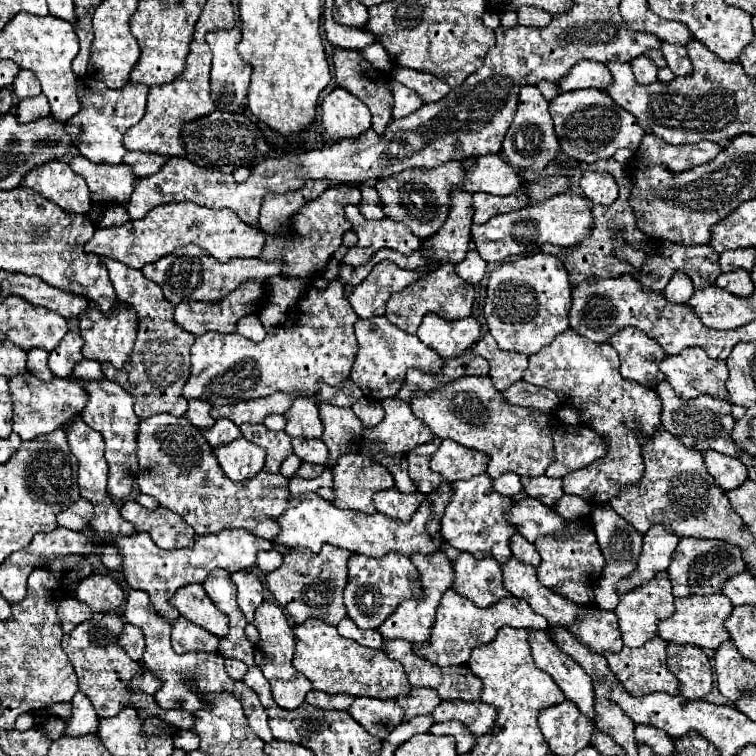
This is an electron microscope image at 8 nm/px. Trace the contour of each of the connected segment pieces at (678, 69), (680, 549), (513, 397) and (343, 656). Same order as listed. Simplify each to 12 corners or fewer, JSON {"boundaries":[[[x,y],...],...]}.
{"boundaries":[[[661,42],[675,76],[693,70],[685,46]],[[683,538],[669,578],[675,596],[719,594],[747,570],[739,546]],[[517,380],[503,394],[511,404],[553,414],[561,406],[553,390]],[[321,620],[293,626],[295,668],[315,690],[371,698],[411,692],[383,650]]]}

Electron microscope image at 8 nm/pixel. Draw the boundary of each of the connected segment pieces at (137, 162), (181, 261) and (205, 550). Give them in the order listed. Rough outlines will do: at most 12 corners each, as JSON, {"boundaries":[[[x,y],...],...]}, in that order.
{"boundaries":[[[127,152],[123,162],[135,174],[157,174],[169,156]],[[199,246],[147,264],[165,298],[219,302],[243,282],[281,274],[283,262],[217,262]],[[247,530],[197,536],[163,550],[149,534],[111,542],[125,582],[145,590],[157,614],[177,588],[211,570],[255,566],[271,542]]]}

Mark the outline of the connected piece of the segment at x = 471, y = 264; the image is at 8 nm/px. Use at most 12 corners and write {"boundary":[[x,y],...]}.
{"boundary":[[469,242],[465,260],[455,266],[465,282],[481,282],[487,262]]}

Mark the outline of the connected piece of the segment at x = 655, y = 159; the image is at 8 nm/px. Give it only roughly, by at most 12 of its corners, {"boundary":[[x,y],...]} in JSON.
{"boundary":[[647,134],[637,158],[673,174],[713,160],[721,146],[709,140],[671,146]]}

